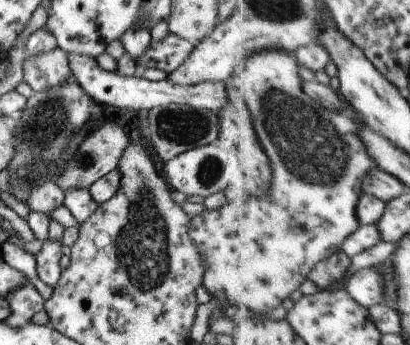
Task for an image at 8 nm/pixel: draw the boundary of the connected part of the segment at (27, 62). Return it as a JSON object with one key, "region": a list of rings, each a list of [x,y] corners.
{"region":[[[56,47],[38,55],[25,56],[22,60],[22,81],[34,92],[58,86],[70,77],[68,55]]]}

